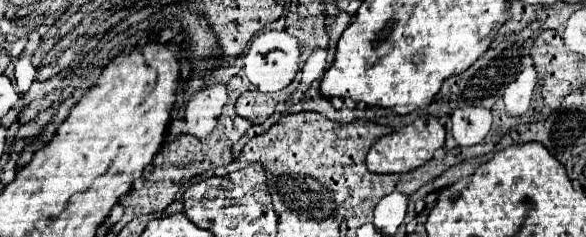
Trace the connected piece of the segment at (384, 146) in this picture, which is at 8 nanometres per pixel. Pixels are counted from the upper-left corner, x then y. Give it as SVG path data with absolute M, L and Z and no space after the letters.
M422 116L422 118L414 120L414 124L404 126L396 132L390 132L390 134L378 138L368 150L366 166L368 166L370 172L376 172L376 174L392 174L392 172L414 170L414 168L422 166L426 160L430 160L434 156L434 152L444 146L444 138L446 138L446 130L438 122L438 118Z

